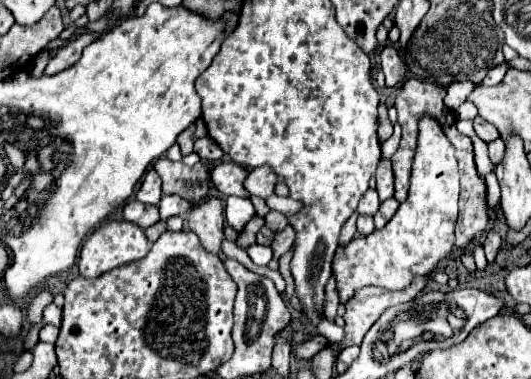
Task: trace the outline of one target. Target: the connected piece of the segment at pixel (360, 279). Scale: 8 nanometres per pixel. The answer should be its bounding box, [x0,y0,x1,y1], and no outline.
[333,117,459,305]

